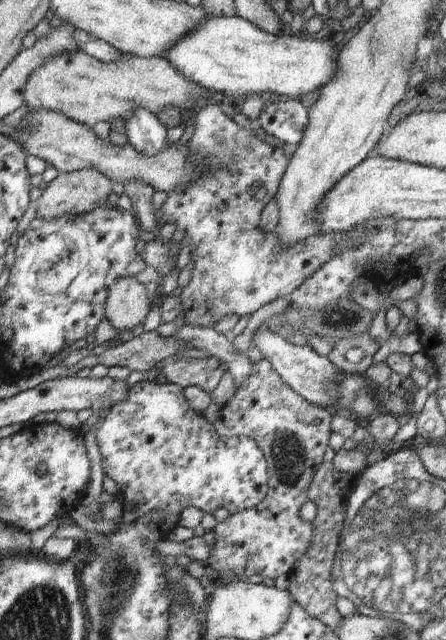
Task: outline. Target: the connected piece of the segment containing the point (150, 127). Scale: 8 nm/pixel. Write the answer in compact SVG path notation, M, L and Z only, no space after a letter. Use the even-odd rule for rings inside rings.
M136 107L124 121L128 143L142 154L152 156L167 144L168 129L148 109Z

